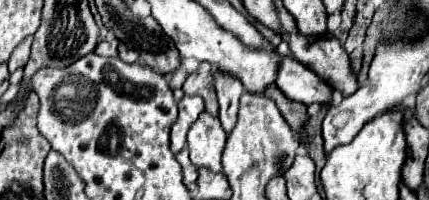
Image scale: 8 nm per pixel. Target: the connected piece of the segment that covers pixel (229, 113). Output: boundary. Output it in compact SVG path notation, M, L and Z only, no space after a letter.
M214 73L214 85L216 85L218 101L220 101L218 117L222 121L222 129L230 133L238 119L238 103L240 103L240 95L244 93L244 87L242 83L238 83L238 79L230 75L222 75L222 73L220 75Z

